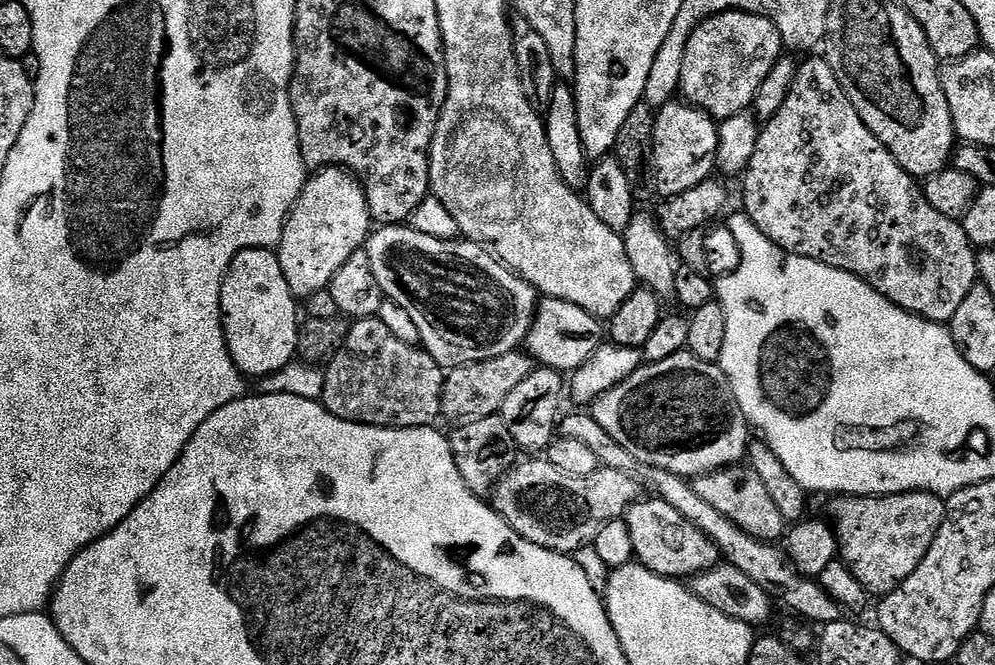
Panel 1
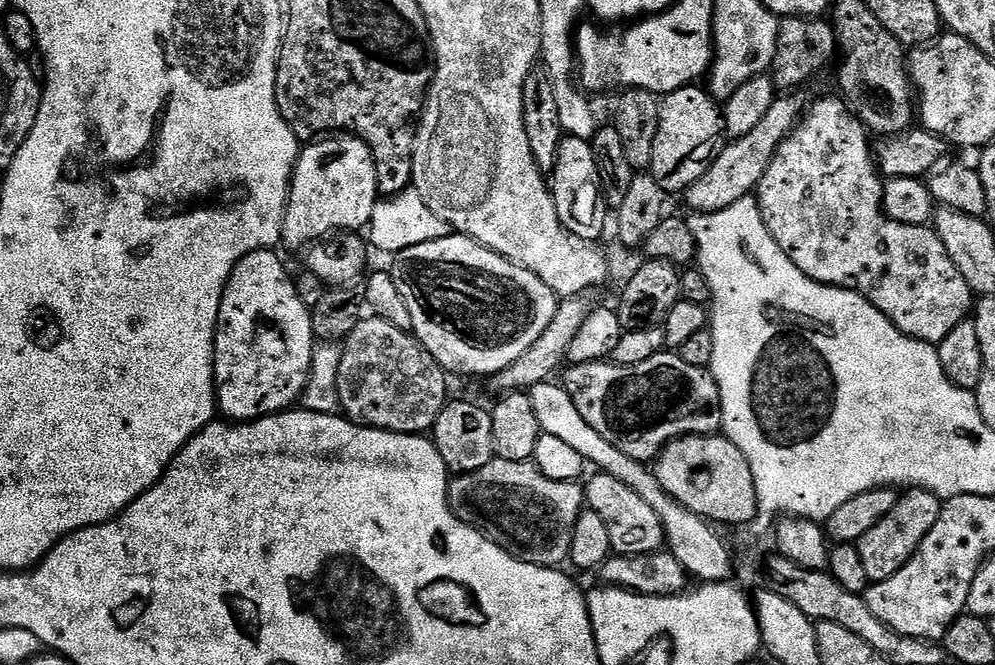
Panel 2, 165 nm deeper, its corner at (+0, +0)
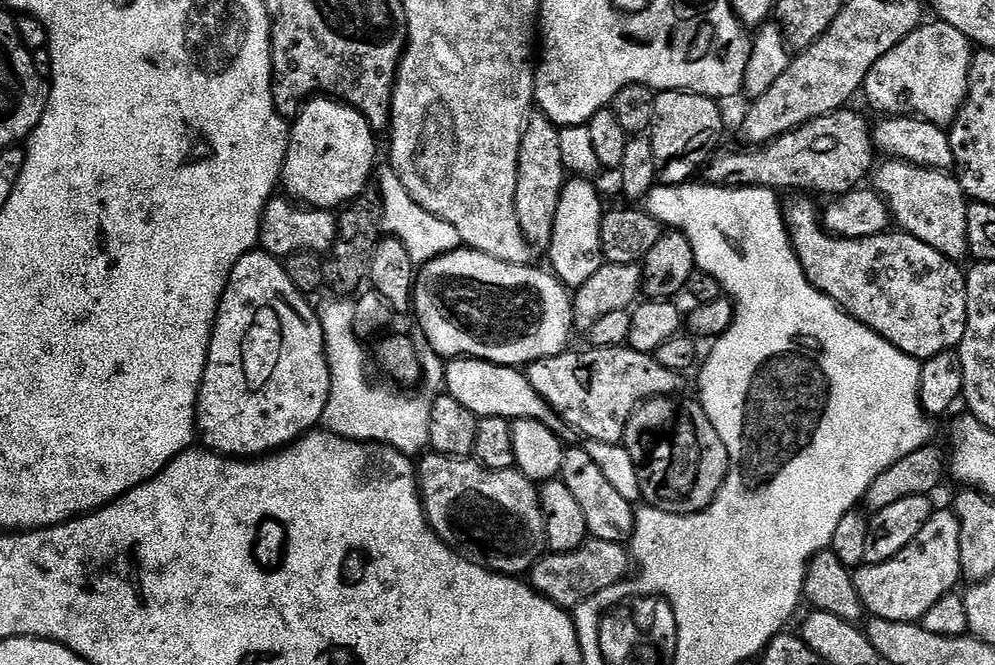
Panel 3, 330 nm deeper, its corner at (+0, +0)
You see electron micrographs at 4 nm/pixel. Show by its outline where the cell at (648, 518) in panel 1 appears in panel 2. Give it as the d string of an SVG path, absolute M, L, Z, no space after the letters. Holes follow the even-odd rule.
M596 474L592 481L586 484L586 504L591 511L606 522L610 530L613 553L621 556L637 556L659 552L665 547L663 524L658 514L650 508L649 503L636 494L630 486L605 474Z

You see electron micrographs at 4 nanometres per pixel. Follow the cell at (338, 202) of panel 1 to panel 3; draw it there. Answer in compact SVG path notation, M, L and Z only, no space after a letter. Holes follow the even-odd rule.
M312 98L301 107L290 124L288 153L284 159L284 188L293 201L319 210L340 210L352 203L369 187L372 167L376 164L377 137L368 120L357 108L335 98Z

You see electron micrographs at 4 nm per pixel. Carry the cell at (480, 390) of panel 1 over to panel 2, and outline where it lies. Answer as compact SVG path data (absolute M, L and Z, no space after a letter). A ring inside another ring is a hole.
M587 295L569 296L557 303L554 318L550 318L550 326L546 326L542 338L538 338L538 342L534 342L534 346L530 346L530 350L526 350L522 358L518 358L513 364L491 377L490 384L497 388L497 393L507 394L517 390L531 390L540 383L551 381L555 377L555 372L559 373L565 367L570 346L574 338L578 338L578 330L581 329L582 322L586 322L586 318L592 313L594 304L588 299Z

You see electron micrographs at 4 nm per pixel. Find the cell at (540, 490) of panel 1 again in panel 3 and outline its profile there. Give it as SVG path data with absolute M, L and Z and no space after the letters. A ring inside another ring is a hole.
M428 454L418 464L418 487L428 525L443 544L449 544L465 560L473 560L478 566L502 576L519 577L531 573L532 567L545 555L548 539L544 508L540 504L540 488L515 467L490 470L472 458Z

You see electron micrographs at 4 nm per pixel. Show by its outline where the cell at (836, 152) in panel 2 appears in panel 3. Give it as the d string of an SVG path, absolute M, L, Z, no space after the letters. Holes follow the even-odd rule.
M796 198L786 208L786 227L792 242L792 249L800 259L806 278L822 294L849 312L858 322L872 328L890 346L898 346L902 354L918 361L929 360L943 352L959 349L966 334L968 311L966 310L965 273L960 272L961 265L955 260L947 260L934 246L926 246L918 238L903 230L889 230L880 236L871 236L861 240L843 240L824 230L818 219L818 208L811 204L811 199Z

